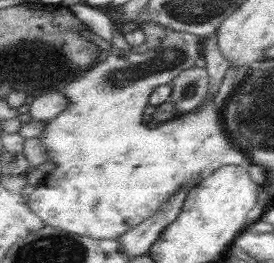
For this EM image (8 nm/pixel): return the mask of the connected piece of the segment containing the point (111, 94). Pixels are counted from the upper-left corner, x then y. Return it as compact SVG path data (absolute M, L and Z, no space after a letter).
M168 31L163 35L157 46L154 46L152 49L149 49L144 53L131 54L127 50L118 50L111 47L110 54L107 54L106 60L103 62L98 61L89 69L75 74L74 78L65 84L60 93L64 99L67 99L68 106L64 111L61 111L56 115L54 119L46 121L42 133L37 137L40 140L40 143L42 143L44 149L46 149L47 161L51 161L56 166L50 170L50 172L45 174L44 180L28 193L25 200L30 211L34 212L43 221L44 226L62 230L69 234L97 240L116 240L117 237L122 235L128 228L135 226L137 223L145 220L149 215L158 211L160 205L164 203L164 200L168 197L169 193L175 192L182 186L188 186L190 189L190 187L196 185L193 181L198 176L202 179L204 172L211 173L212 170L219 168L221 165L239 165L243 168L252 168L250 158L247 159L247 155L242 150L230 145L229 140L226 139L224 127L220 121L219 112L215 111L215 106L212 102L215 94L210 99L204 99L194 111L182 114L180 117L170 121L163 121L162 124L156 125L153 129L148 128L147 124L143 125L140 120L143 115L142 111L148 106L149 93L156 86L164 85L168 83L168 81L172 81L172 79L174 79L174 77L176 77L176 75L181 71L194 66L194 59L201 55L201 42L202 38L197 35Z

